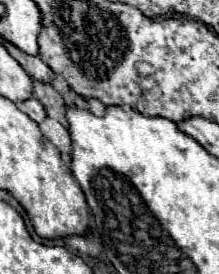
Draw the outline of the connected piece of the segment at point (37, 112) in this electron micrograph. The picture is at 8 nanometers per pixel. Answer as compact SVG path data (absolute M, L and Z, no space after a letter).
M30 97L28 101L20 101L20 103L18 103L18 109L24 111L28 117L32 117L36 123L42 123L44 117L46 117L44 105L42 105L36 97Z

